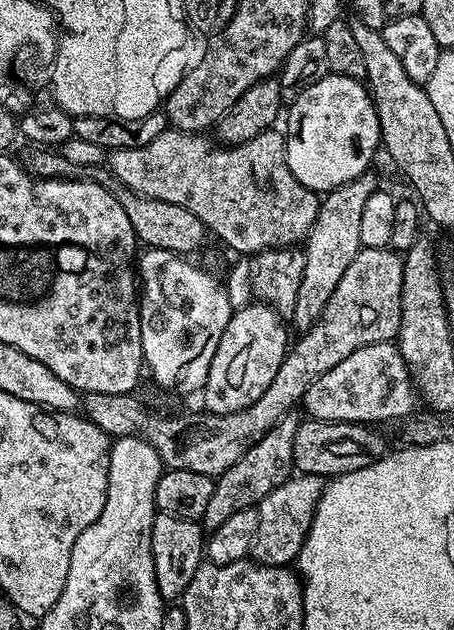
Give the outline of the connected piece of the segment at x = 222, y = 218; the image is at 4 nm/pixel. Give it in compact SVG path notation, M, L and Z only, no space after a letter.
M168 128L144 148L113 151L108 169L132 192L188 208L213 237L231 246L238 256L253 256L276 246L297 247L310 233L320 198L292 176L283 131L271 128L244 144L221 148L206 137L202 132Z

